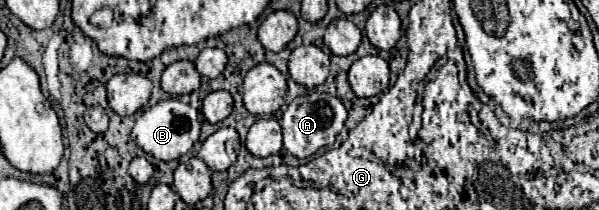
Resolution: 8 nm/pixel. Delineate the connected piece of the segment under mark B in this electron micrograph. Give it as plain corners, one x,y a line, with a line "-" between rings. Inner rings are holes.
176,98
162,100
156,106
144,110
144,114
136,120
132,128
132,140
150,156
156,160
178,160
184,156
200,138
200,120
198,120
198,110
194,110
190,104
184,104

